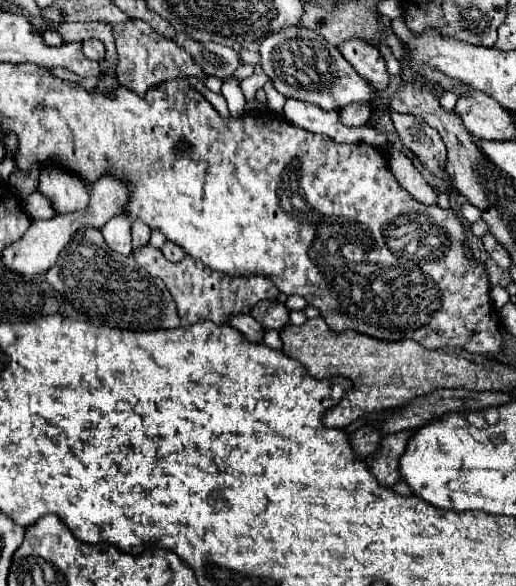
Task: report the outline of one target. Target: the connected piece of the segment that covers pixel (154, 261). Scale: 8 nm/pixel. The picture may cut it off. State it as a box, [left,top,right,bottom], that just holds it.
[133,245,279,325]

